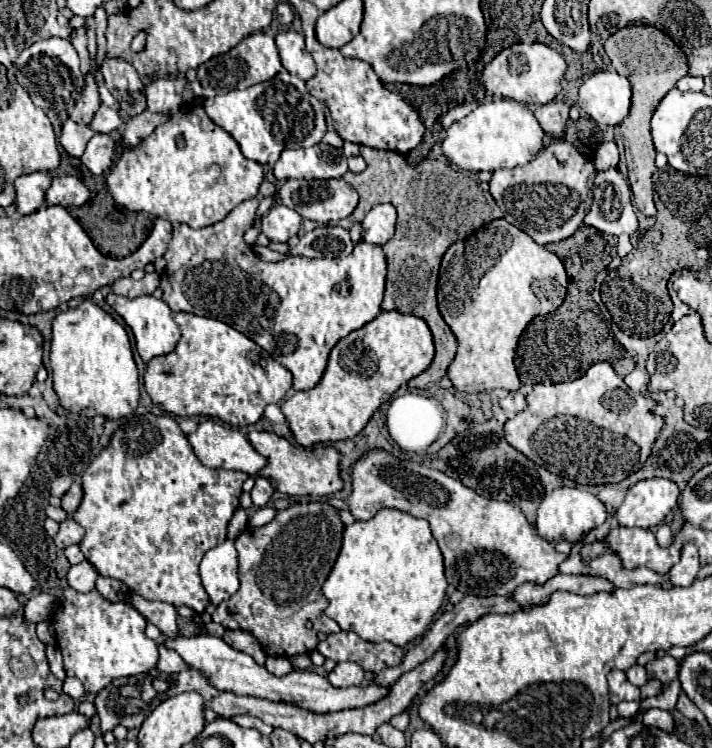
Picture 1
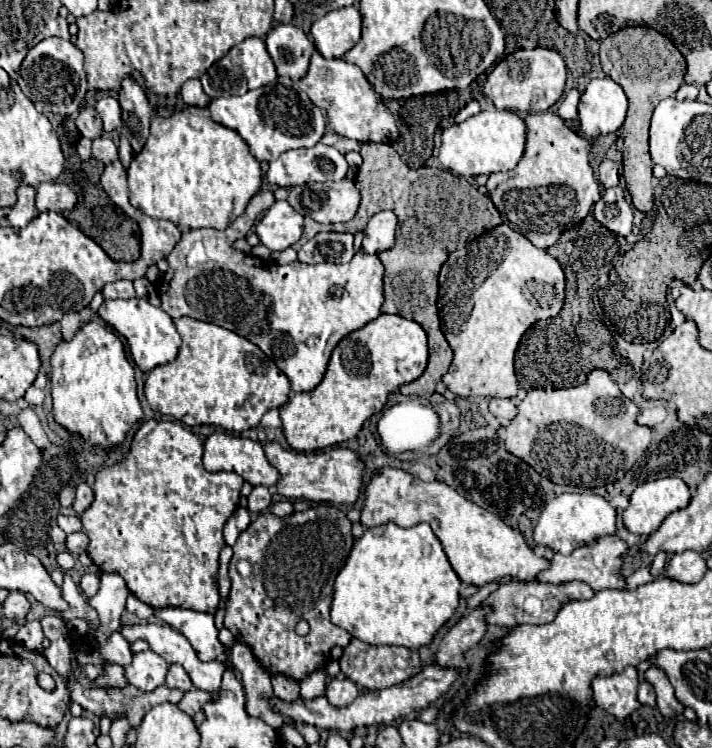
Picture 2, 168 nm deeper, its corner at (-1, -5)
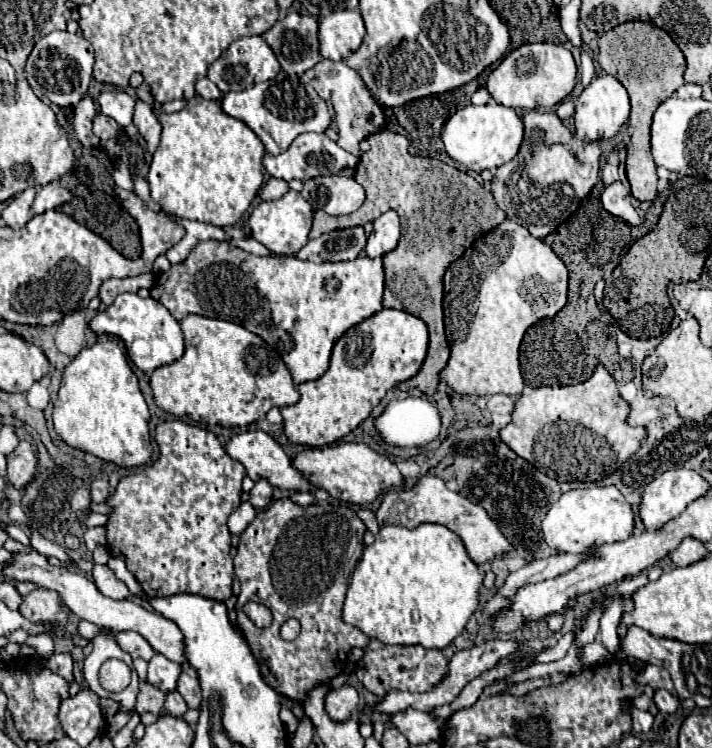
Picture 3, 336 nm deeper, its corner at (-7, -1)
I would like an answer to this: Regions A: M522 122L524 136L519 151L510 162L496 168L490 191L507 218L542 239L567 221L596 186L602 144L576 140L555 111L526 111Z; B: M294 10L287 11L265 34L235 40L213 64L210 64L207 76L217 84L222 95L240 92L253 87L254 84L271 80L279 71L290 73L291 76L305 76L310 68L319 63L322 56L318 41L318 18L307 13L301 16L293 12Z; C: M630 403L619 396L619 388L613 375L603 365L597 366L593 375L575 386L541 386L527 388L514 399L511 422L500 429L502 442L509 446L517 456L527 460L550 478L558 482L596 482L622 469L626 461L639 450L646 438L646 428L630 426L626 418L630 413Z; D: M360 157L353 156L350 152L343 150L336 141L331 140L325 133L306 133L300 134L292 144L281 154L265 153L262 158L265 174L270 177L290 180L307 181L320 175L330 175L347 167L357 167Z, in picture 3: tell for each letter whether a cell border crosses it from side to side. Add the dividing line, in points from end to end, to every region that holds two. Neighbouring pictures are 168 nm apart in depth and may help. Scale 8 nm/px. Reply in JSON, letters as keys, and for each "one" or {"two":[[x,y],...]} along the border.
{"A":"one","B":{"two":[[262,34],[264,41],[274,54],[282,70]]},"C":"one","D":"one"}

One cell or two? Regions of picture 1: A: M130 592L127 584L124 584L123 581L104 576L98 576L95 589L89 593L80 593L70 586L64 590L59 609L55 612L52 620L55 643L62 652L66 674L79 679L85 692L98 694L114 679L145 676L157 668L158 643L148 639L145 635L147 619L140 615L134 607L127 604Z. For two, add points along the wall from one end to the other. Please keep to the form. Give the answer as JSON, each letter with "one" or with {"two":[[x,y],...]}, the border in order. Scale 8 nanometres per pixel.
{"A":{"two":[[95,589],[109,600],[123,600],[126,602]]}}

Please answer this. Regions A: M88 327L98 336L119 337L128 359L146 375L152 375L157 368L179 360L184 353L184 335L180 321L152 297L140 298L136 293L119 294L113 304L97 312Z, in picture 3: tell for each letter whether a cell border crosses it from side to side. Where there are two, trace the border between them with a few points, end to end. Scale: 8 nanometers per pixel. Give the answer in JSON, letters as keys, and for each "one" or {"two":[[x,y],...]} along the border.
{"A":"one"}

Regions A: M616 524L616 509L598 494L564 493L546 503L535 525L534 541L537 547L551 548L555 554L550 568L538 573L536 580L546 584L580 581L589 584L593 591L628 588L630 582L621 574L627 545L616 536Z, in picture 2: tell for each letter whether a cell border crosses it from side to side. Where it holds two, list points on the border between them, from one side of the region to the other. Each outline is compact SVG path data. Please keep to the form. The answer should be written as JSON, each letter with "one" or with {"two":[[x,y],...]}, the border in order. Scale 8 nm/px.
{"A":{"two":[[615,534],[608,533],[602,535],[592,543],[580,545],[567,554],[555,553]]}}

